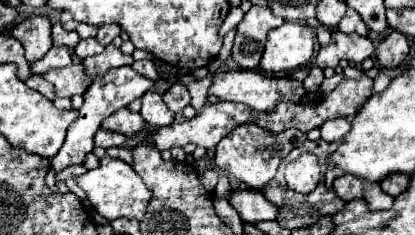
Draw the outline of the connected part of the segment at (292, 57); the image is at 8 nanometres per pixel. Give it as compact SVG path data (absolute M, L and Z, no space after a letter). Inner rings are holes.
M285 22L267 36L259 68L269 74L291 72L305 66L315 50L315 32L301 22Z

